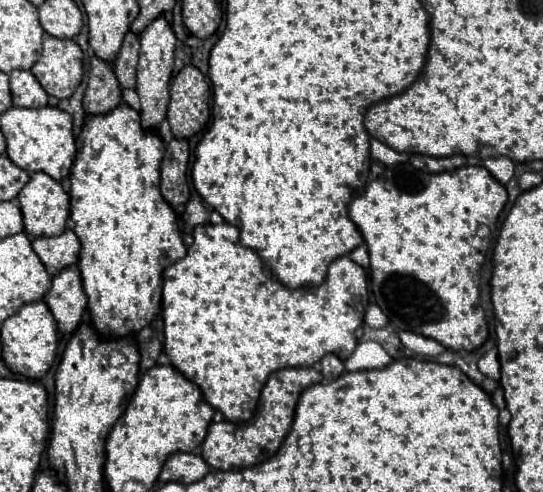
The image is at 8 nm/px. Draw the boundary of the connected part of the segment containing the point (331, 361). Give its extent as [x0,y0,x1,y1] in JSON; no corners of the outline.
[321,354,343,380]

